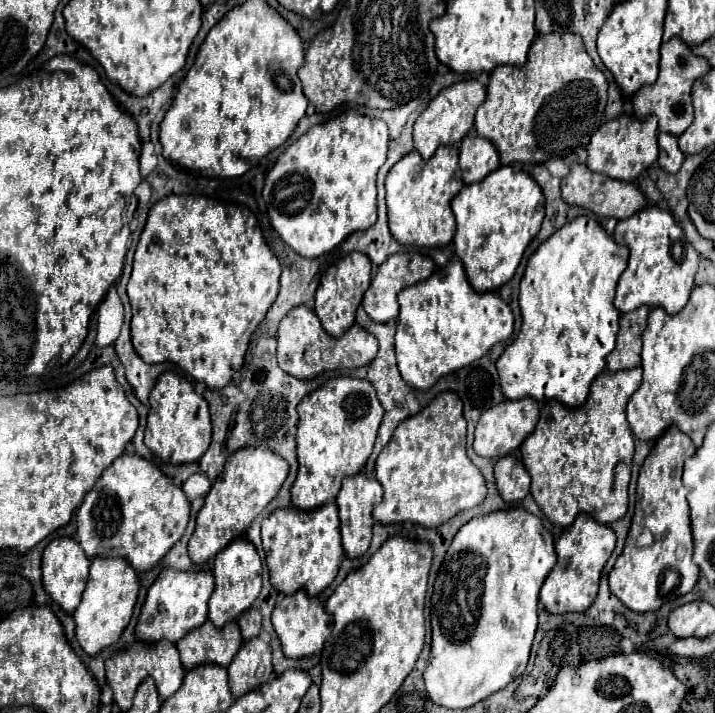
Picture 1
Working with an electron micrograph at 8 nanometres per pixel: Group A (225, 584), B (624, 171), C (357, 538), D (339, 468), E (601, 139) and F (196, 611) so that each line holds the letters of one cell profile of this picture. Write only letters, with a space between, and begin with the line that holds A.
A
B E
C
D
F

